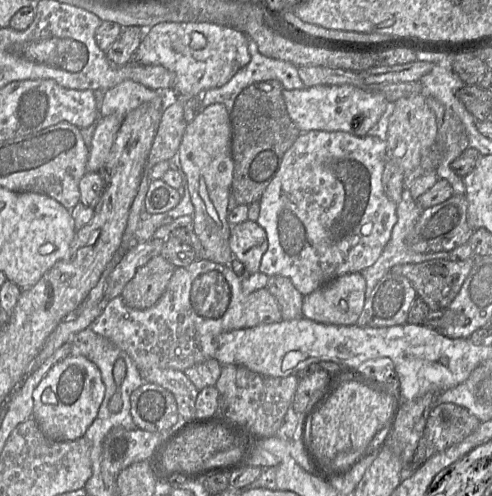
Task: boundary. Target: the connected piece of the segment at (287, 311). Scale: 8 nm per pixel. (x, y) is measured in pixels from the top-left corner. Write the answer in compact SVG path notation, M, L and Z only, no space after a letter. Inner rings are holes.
M280 275L270 276L267 289L277 300L283 320L295 320L303 317L304 296L295 288L289 278Z

